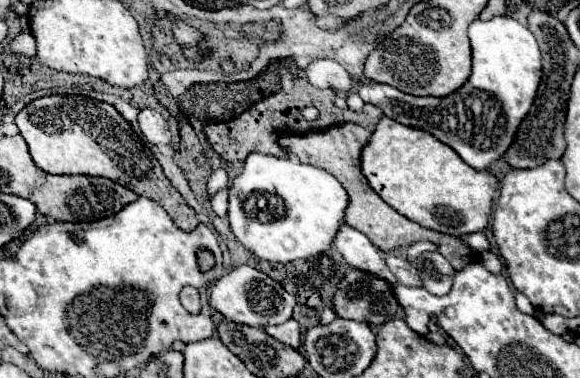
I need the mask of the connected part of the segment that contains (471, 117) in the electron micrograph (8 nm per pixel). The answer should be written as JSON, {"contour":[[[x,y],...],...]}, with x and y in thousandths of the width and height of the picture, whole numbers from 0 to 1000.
{"contour":[[[878,42],[812,58],[809,106],[816,127],[816,190],[798,233],[767,259],[722,259],[653,217],[619,228],[616,249],[626,270],[657,286],[664,307],[698,333],[736,344],[778,386],[812,444],[840,450],[847,429],[871,407],[891,333],[922,265],[933,217],[933,138],[916,79]]]}

